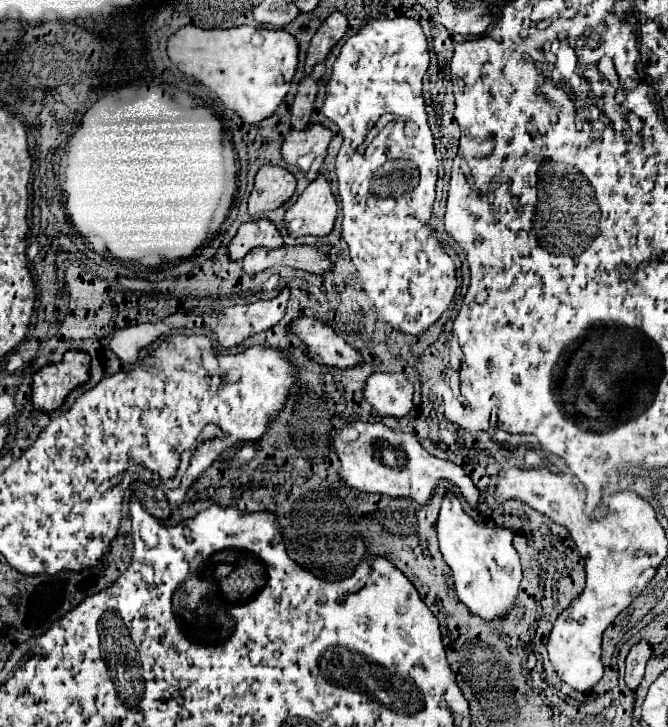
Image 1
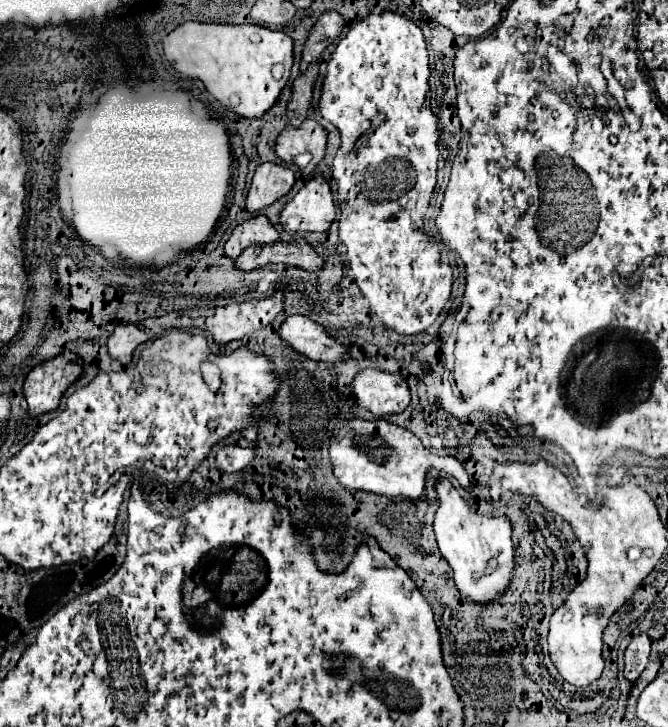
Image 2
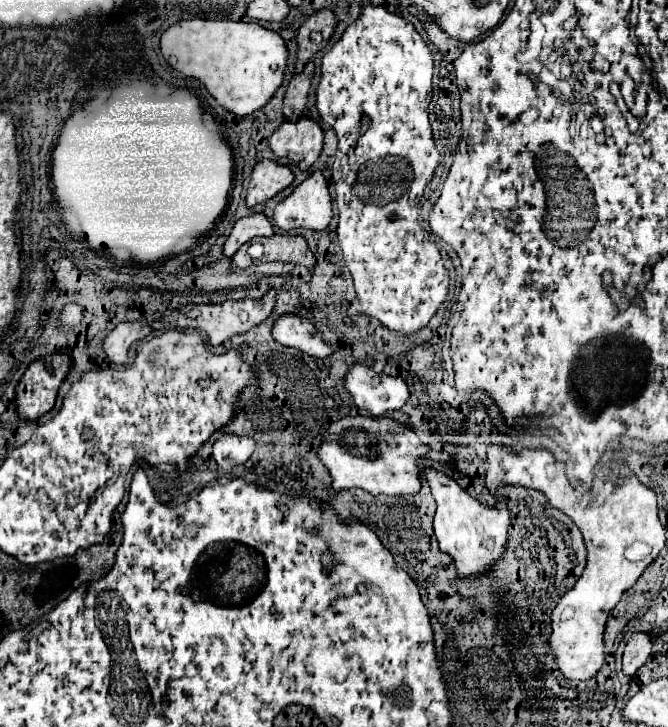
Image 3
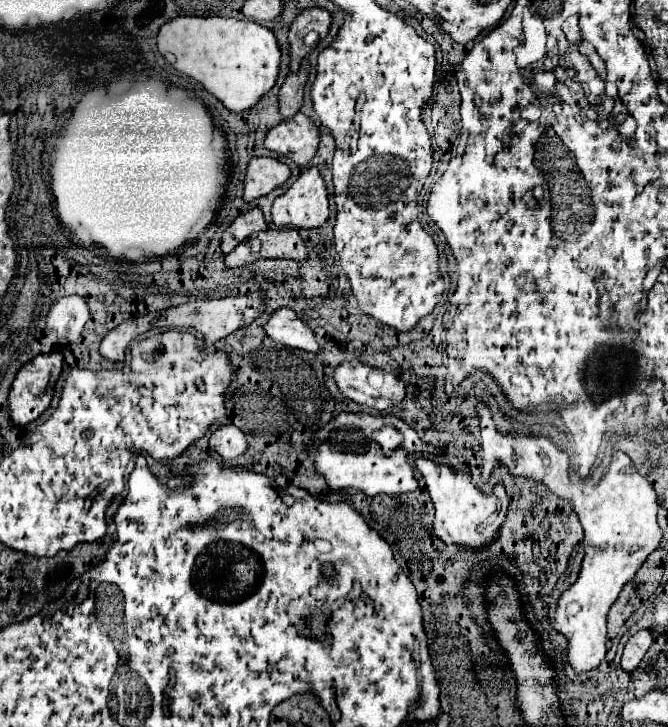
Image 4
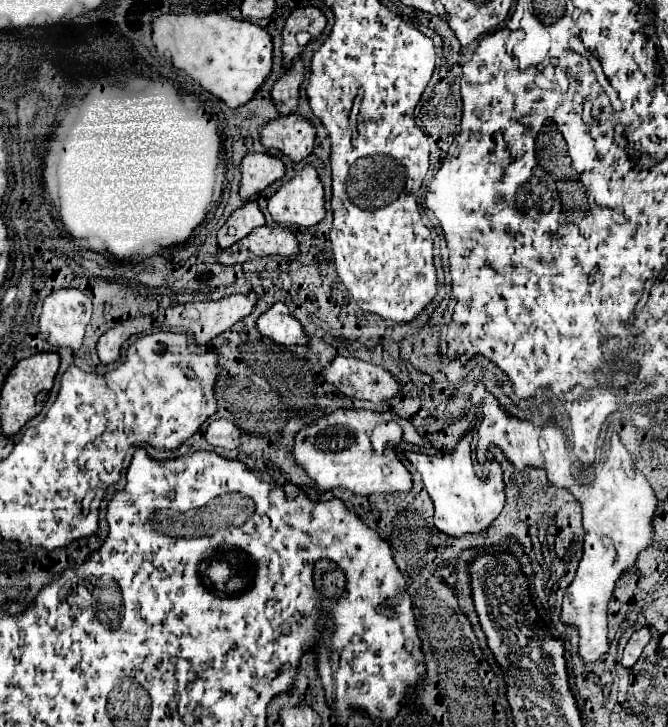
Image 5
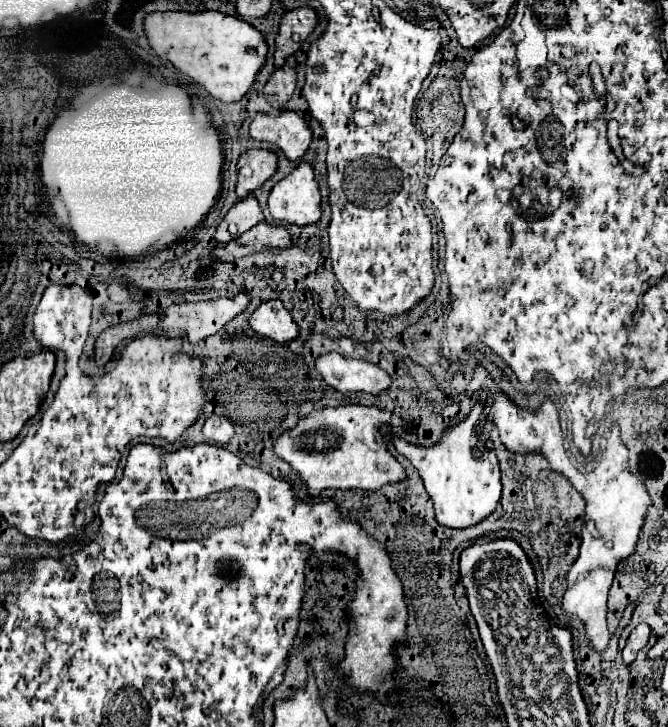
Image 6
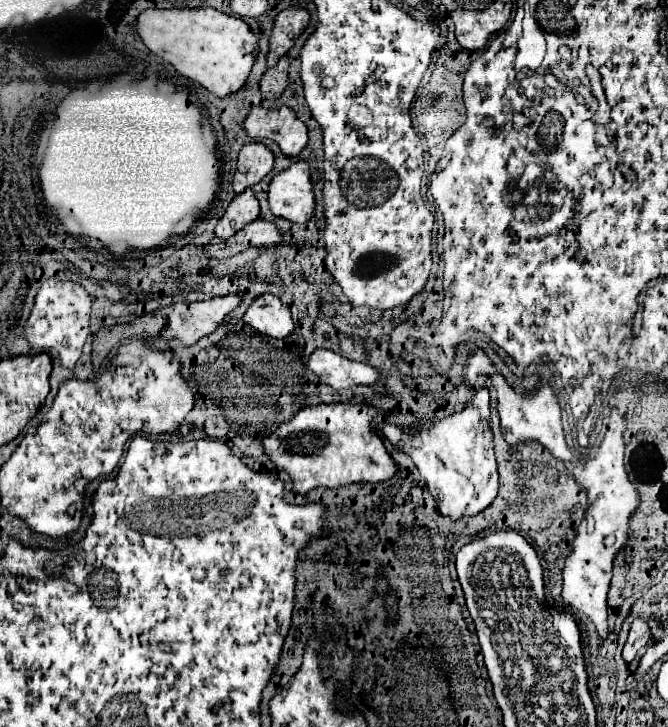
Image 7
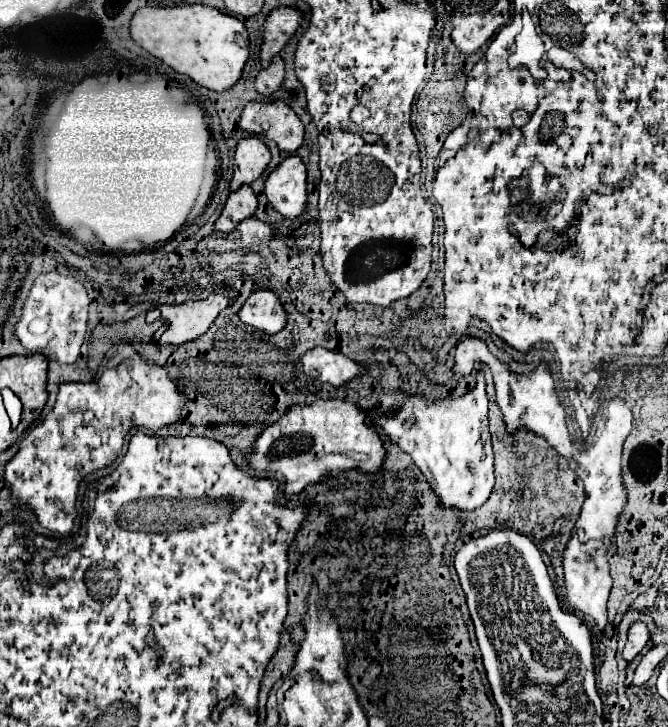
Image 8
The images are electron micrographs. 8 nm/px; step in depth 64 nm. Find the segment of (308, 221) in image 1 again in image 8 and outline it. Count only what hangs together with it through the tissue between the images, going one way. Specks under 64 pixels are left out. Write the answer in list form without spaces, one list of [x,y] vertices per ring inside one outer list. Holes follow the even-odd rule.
[[[288,156],[266,180],[264,194],[284,218],[298,218],[308,204],[306,166],[298,156]]]

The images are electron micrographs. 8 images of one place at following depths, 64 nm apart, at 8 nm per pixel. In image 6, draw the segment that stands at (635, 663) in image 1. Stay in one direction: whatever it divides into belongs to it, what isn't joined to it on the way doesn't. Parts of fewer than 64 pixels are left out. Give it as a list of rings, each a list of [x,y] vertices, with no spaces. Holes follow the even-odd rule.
[[[638,624],[632,630],[632,634],[630,634],[630,638],[622,650],[622,658],[624,658],[626,666],[630,666],[636,660],[636,654],[648,644],[648,638],[650,638],[650,626],[648,624]]]

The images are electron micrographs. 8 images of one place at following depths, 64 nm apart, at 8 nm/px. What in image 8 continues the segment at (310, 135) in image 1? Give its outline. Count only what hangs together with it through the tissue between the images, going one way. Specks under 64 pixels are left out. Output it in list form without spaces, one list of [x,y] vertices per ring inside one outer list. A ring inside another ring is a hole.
[[[250,102],[242,112],[240,128],[274,140],[288,154],[294,154],[304,142],[304,124],[284,102]]]

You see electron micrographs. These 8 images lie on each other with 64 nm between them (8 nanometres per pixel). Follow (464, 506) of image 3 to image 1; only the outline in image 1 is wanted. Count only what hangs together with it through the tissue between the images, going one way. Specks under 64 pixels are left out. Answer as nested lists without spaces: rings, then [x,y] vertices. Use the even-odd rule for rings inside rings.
[[[452,492],[442,500],[436,528],[440,552],[452,570],[460,602],[468,606],[470,614],[486,622],[506,618],[516,604],[522,580],[520,558],[512,546],[512,532],[506,528],[482,528],[462,510],[460,500]]]

